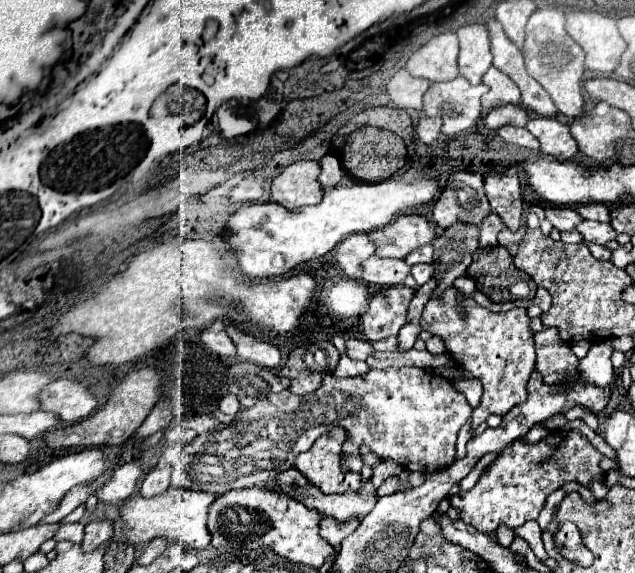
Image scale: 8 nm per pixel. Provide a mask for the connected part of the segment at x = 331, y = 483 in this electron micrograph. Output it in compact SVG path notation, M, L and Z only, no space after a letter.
M337 426L315 440L311 450L295 458L295 468L307 476L325 494L345 494L361 486L361 474L343 474L339 464L341 446L347 432Z

